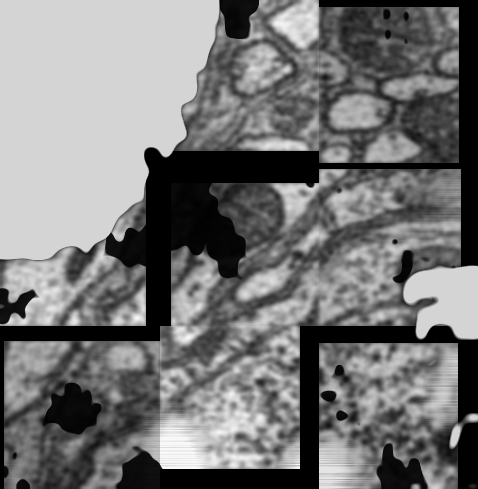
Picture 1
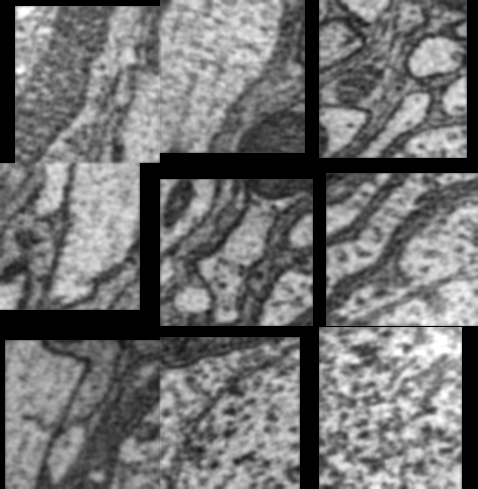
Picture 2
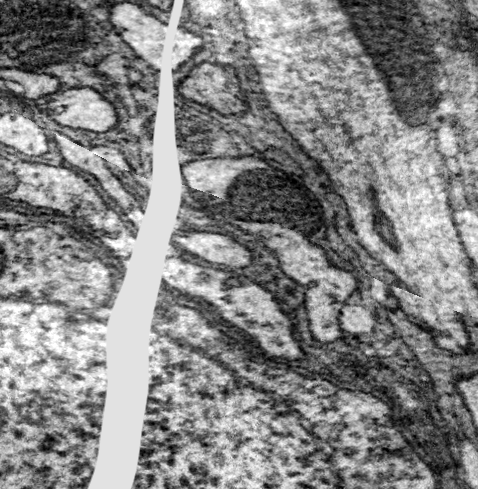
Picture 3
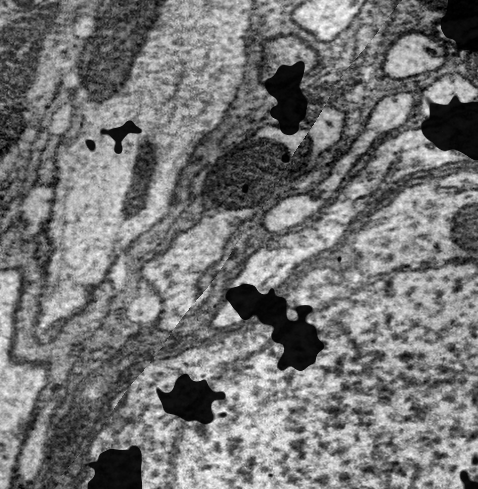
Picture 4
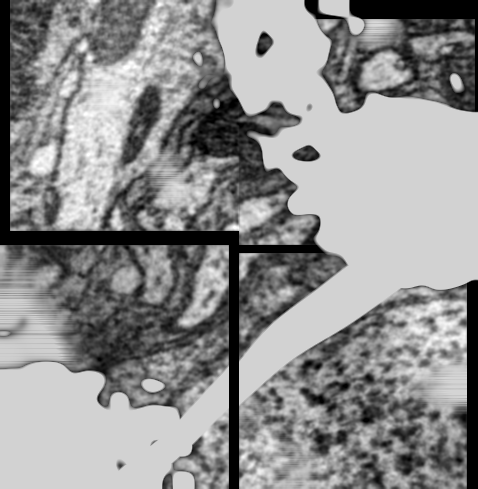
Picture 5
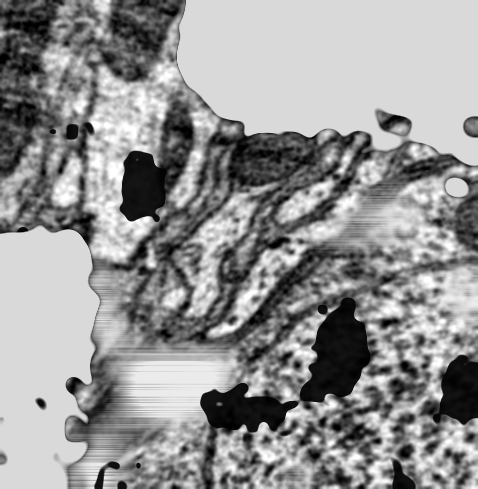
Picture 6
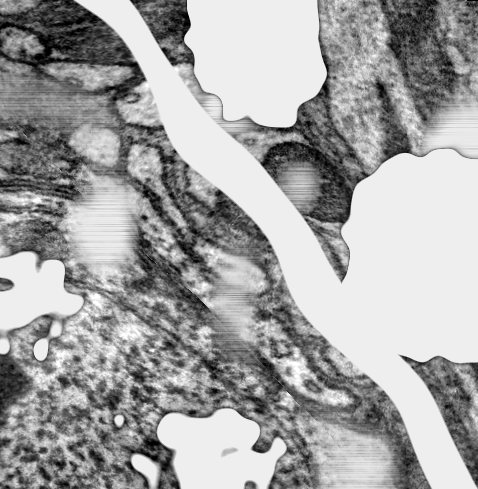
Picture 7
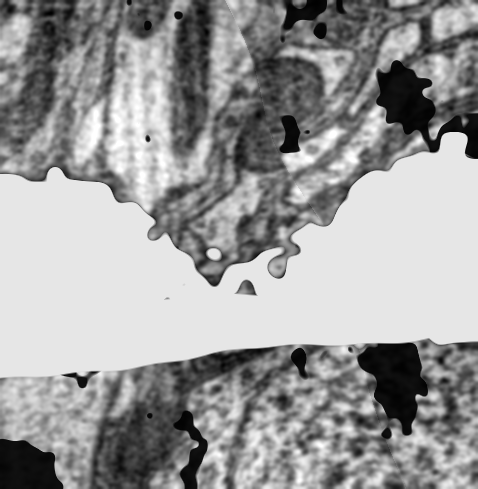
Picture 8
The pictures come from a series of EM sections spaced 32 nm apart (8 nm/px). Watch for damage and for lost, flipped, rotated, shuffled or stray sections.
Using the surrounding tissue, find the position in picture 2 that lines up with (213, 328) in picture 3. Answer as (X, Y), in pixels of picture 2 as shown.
(334, 309)

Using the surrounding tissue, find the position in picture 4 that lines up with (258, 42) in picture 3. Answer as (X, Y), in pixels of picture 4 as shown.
(240, 14)

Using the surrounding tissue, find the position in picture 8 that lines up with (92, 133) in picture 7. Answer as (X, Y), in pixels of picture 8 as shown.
(462, 7)

